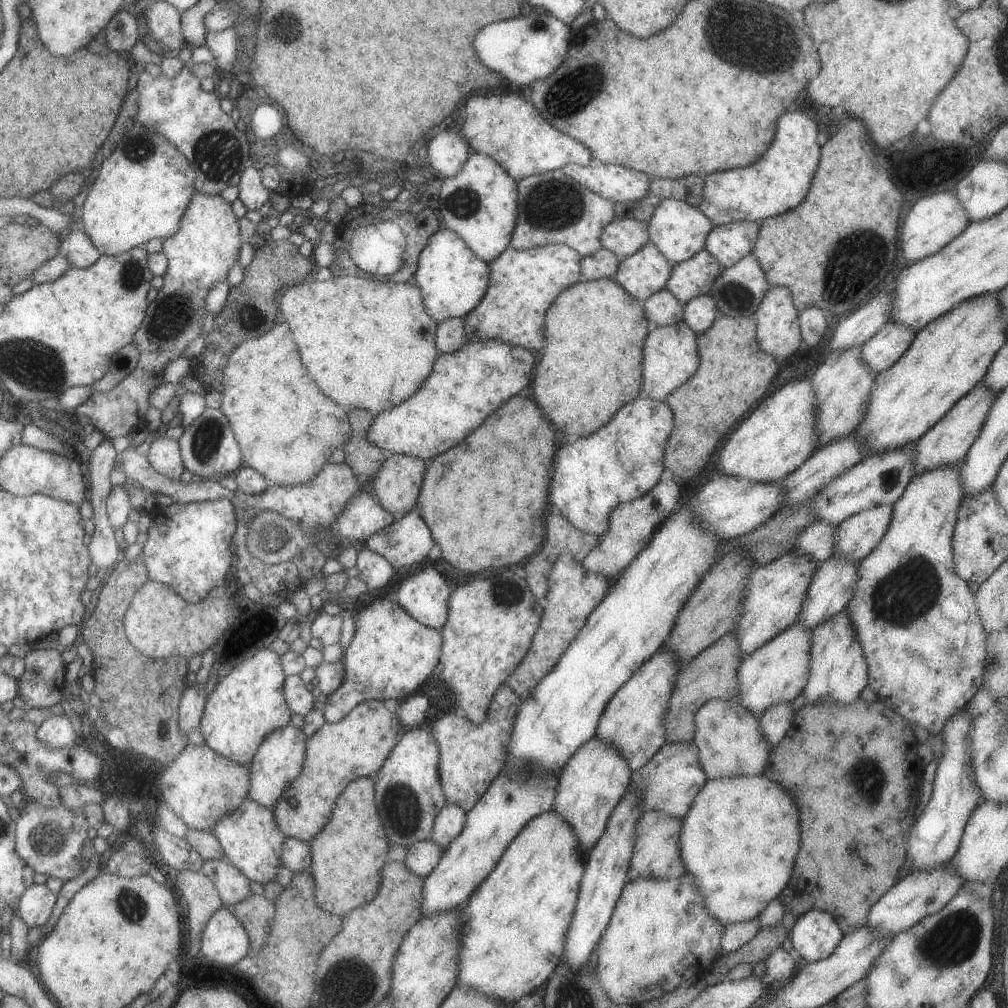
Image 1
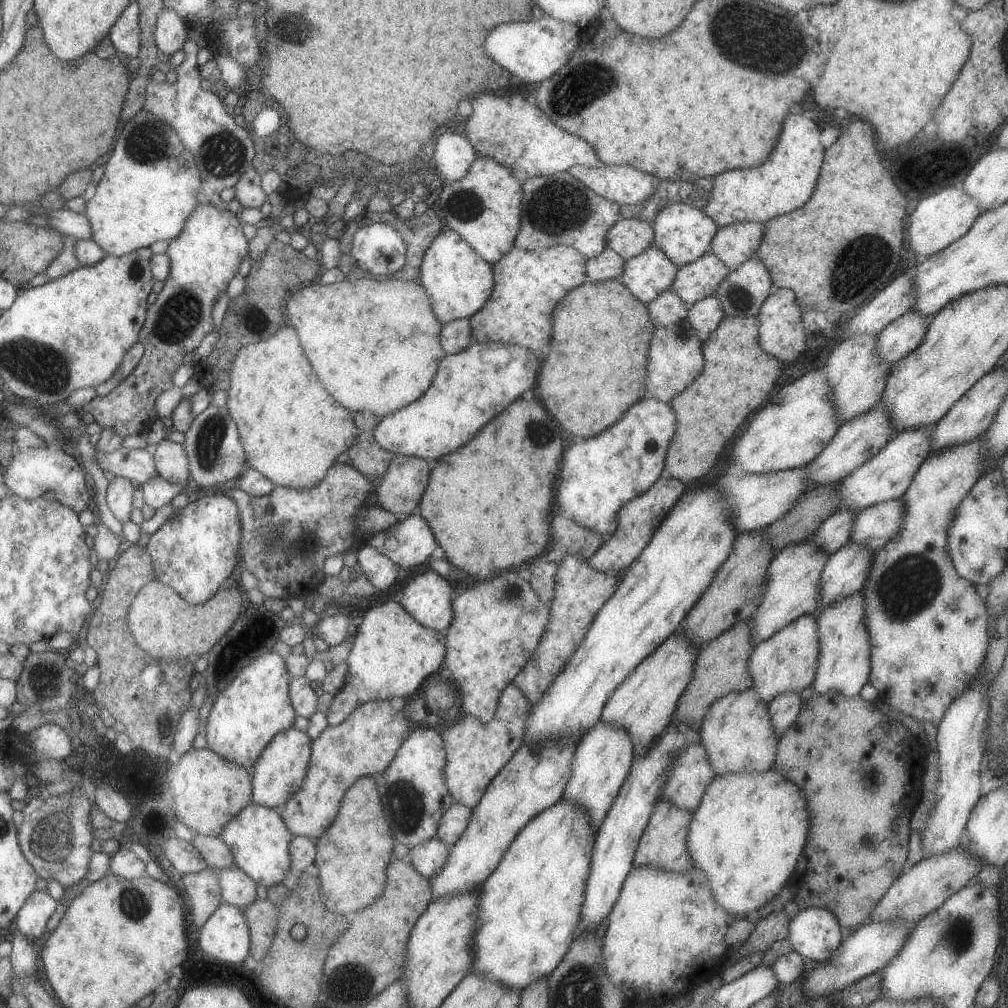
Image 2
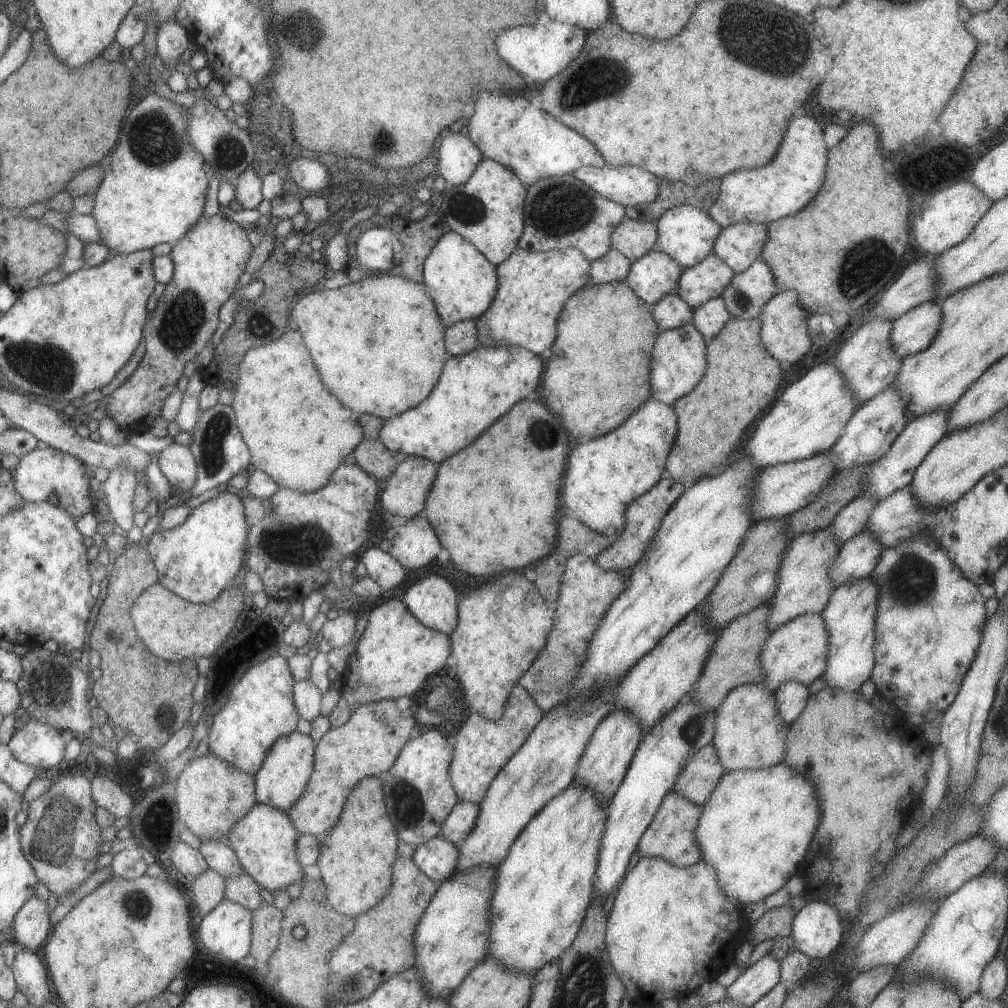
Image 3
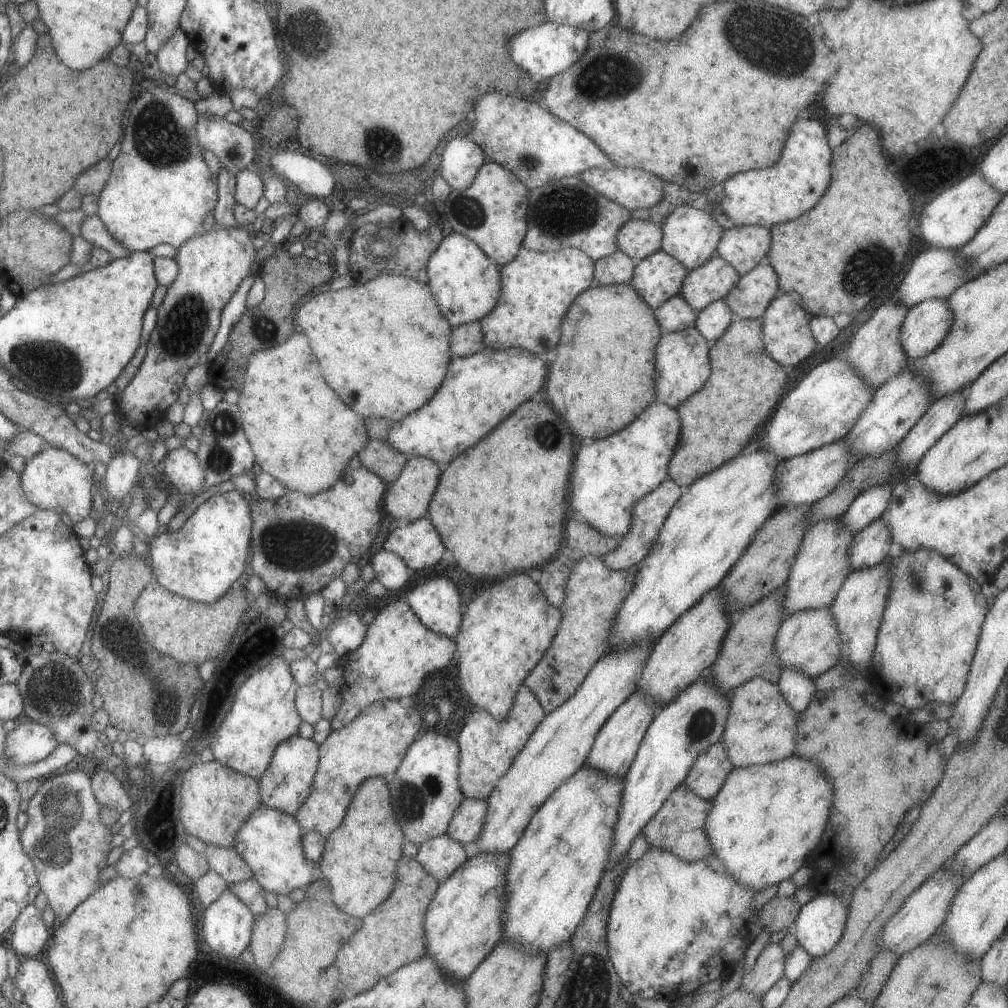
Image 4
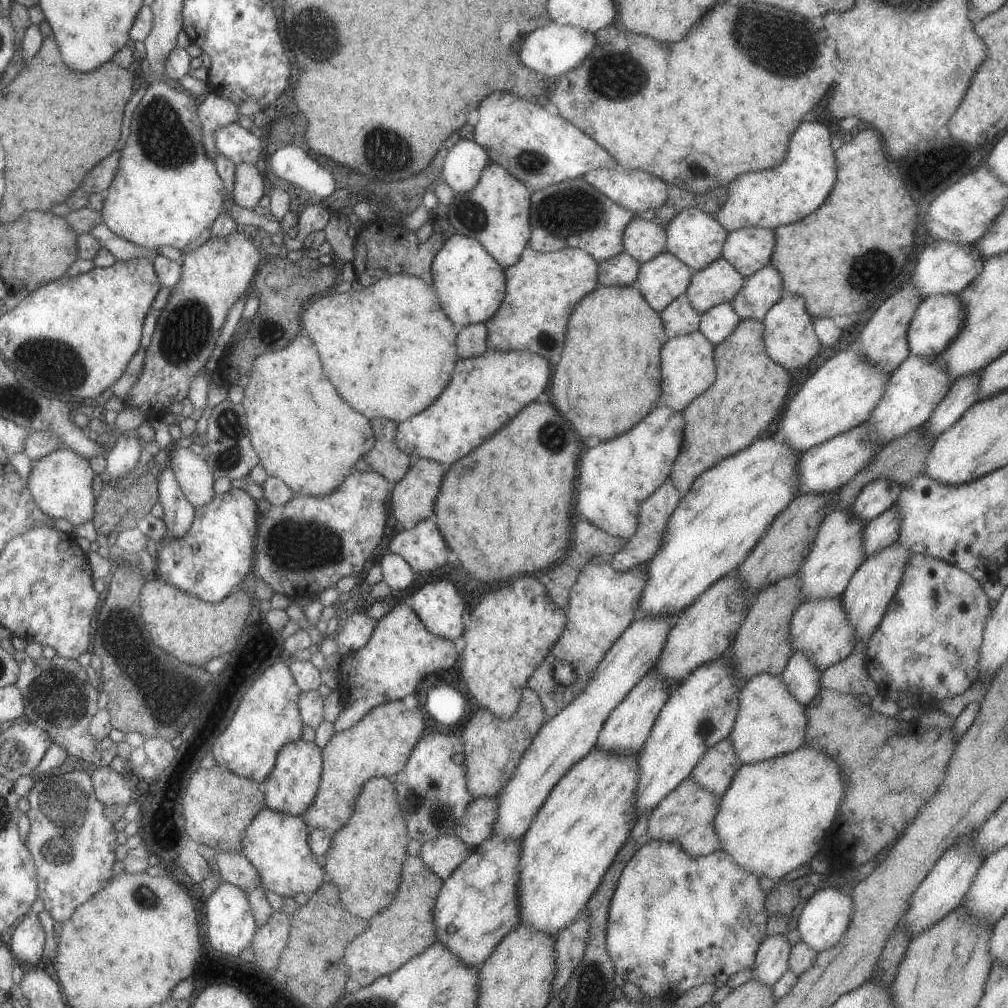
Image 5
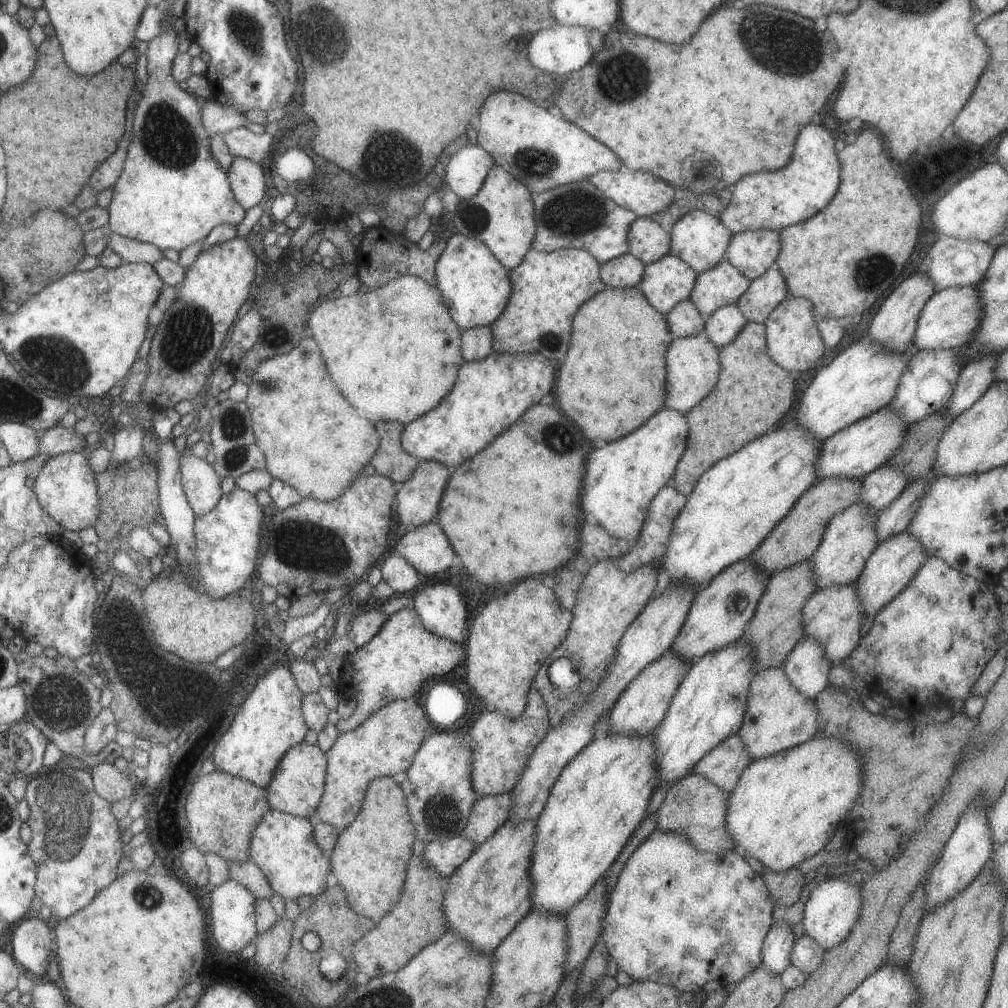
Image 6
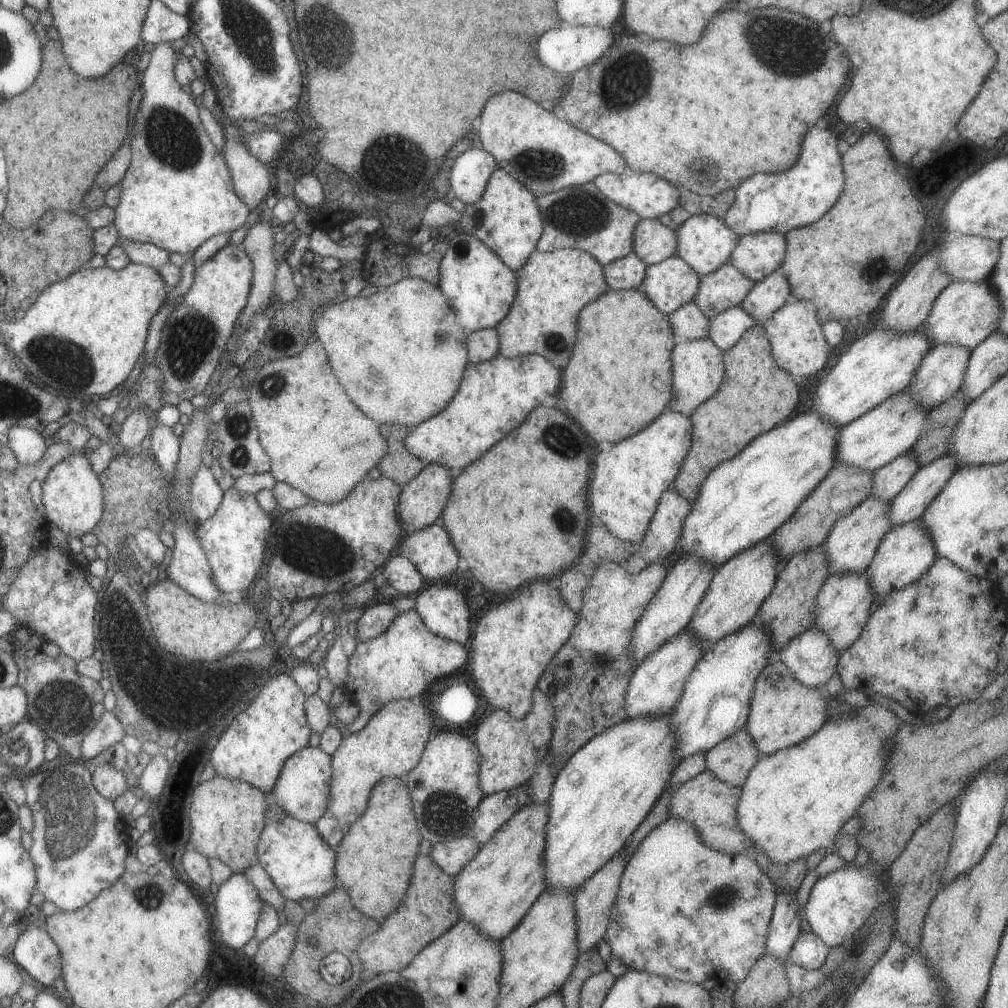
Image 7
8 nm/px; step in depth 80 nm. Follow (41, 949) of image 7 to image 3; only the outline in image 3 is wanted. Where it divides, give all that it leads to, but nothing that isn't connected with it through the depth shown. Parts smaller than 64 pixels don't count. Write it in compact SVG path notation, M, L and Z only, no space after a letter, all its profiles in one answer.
M35 896L26 900L16 912L14 918L13 934L15 934L15 937L12 938L14 945L21 946L28 951L36 951L36 948L39 948L47 940L47 932L49 932L49 928L51 927L49 923L50 913L46 903L41 902Z

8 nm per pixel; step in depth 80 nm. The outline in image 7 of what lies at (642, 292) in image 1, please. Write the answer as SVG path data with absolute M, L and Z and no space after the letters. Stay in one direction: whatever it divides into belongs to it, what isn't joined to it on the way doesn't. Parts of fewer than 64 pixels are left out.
M671 256L646 266L641 291L664 315L694 300L700 276L682 259Z

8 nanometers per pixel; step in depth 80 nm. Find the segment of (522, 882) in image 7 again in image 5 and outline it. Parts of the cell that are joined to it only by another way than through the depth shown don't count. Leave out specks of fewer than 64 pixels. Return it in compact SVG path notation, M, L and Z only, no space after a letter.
M489 837L479 846L472 848L452 870L452 873L442 880L441 888L434 902L432 913L436 926L436 940L446 946L460 961L467 966L479 965L492 953L495 945L509 934L519 923L518 913L518 862L520 861L521 838L500 839Z

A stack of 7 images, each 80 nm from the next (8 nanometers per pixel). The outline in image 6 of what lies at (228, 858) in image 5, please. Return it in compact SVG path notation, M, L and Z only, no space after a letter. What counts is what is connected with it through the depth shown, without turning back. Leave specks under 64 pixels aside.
M251 861L244 863L229 863L228 878L240 882L246 889L249 889L257 899L267 899L275 895L268 880L259 867Z

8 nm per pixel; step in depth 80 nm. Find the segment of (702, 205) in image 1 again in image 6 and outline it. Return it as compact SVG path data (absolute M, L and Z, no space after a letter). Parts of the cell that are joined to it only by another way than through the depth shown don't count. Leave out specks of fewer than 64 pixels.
M807 124L797 136L791 162L785 168L742 176L731 186L731 200L719 218L723 226L731 234L757 229L780 231L815 216L833 198L840 182L840 164L833 149L834 142L831 132L823 128L823 124Z

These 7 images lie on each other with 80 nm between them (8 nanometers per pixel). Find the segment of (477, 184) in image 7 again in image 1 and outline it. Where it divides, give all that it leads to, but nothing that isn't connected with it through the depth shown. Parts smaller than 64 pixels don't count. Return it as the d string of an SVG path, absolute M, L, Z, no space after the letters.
M439 132L427 143L426 160L430 168L446 177L455 176L470 157L469 145L461 134Z

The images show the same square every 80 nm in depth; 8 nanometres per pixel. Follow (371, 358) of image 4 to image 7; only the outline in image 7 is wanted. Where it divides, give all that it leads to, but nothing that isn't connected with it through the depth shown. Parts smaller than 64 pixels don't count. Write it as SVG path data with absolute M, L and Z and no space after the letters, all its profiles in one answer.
M409 277L398 280L393 282L391 286L379 289L379 291L367 297L350 297L340 304L333 303L329 304L329 306L324 305L315 316L312 328L315 334L314 338L323 345L327 360L337 380L339 380L339 384L343 386L345 394L347 394L347 396L351 398L351 402L353 402L363 414L367 414L373 422L385 422L385 424L397 424L399 426L413 428L428 418L435 416L449 404L449 401L452 399L451 396L457 392L463 371L469 364L465 348L467 332L459 322L457 322L448 298L441 292L439 286L432 285L430 282L421 280L419 277Z

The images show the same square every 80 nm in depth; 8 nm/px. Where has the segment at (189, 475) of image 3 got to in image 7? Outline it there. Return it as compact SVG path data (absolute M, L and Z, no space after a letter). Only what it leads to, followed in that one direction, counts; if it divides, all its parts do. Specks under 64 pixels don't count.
M199 467L190 486L190 505L195 518L201 522L211 518L221 502L222 494L209 468Z

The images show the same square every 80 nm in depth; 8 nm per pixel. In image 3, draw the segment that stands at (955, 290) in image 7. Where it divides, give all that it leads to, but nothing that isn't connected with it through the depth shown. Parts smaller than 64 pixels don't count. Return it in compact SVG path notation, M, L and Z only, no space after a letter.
M939 302L921 303L893 320L890 341L901 358L917 354L933 342L942 321Z

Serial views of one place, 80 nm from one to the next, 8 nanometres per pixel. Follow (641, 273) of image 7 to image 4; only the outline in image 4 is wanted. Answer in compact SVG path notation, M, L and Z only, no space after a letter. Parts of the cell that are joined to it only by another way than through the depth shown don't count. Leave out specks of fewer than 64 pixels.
M619 250L594 261L594 280L597 285L629 285L636 261Z

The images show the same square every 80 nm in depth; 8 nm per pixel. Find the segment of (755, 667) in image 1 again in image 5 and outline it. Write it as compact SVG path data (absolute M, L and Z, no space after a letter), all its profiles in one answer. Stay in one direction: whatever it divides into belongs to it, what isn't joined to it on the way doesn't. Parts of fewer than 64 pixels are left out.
M825 597L801 601L791 615L788 638L795 651L804 652L821 670L847 658L856 646L853 627L850 625L841 597Z

